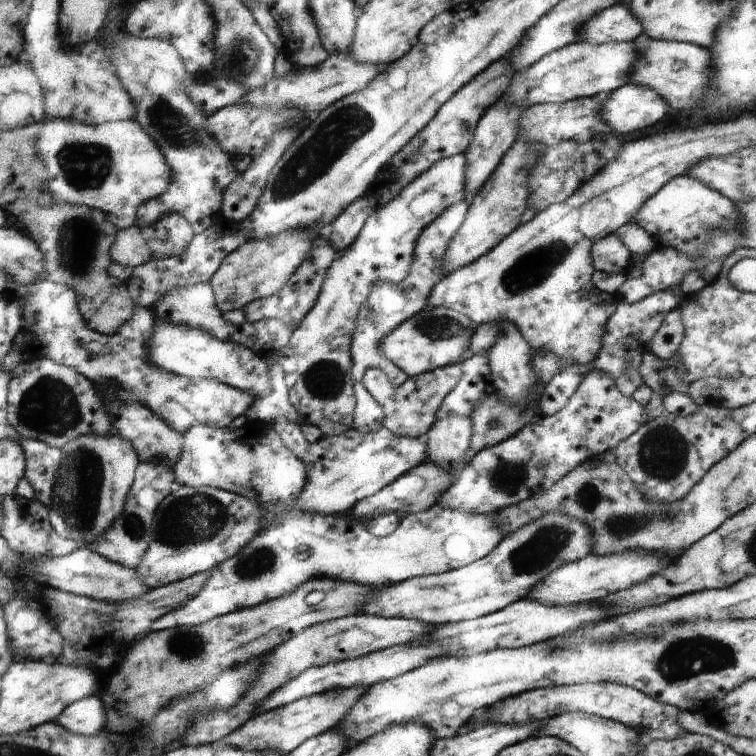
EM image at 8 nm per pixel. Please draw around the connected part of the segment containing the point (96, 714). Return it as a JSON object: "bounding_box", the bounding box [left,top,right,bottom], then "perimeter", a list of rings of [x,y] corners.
{"bounding_box":[60,696,104,736],"perimeter":[[[96,696],[84,698],[82,702],[76,701],[67,708],[68,710],[64,709],[64,714],[60,714],[60,724],[68,726],[68,730],[74,734],[94,736],[104,728],[104,706]]]}

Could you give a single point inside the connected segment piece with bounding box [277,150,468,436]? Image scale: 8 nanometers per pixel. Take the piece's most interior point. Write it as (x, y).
(317, 366)

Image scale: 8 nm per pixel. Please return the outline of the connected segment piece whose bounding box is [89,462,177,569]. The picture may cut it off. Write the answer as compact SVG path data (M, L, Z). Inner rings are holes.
M140 462L136 468L134 484L128 490L128 502L124 502L123 512L116 517L116 522L112 522L110 528L104 530L102 538L98 538L89 548L112 562L137 569L142 558L148 554L148 546L154 540L154 510L158 510L160 502L177 487L175 471L172 468L173 466L162 462Z

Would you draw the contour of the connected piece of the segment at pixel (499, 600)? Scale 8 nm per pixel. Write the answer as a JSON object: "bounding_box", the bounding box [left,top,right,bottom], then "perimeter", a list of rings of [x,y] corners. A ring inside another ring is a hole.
{"bounding_box":[363,512,592,626],"perimeter":[[[548,512],[518,532],[504,536],[495,549],[479,561],[447,573],[386,585],[380,592],[376,590],[363,612],[380,618],[405,618],[433,626],[480,618],[528,597],[528,592],[538,582],[543,582],[560,566],[576,562],[591,551],[592,536],[578,520],[562,512]]]}

